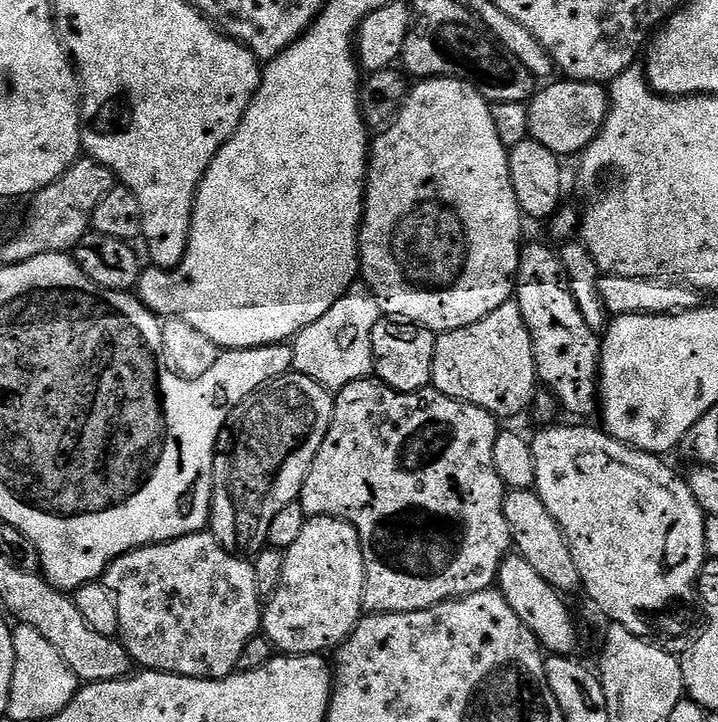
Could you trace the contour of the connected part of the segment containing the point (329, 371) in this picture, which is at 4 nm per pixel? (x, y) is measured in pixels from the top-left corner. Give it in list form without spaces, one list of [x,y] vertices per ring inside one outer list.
[[[362,282],[351,284],[345,290],[344,296],[338,298],[338,302],[334,302],[334,306],[330,306],[330,310],[326,310],[326,314],[322,314],[322,318],[318,318],[318,322],[306,326],[291,341],[292,368],[304,376],[314,378],[314,382],[318,382],[323,388],[329,390],[339,390],[345,388],[350,382],[358,382],[371,377],[374,372],[372,367],[372,331],[381,318],[380,307],[371,290]]]

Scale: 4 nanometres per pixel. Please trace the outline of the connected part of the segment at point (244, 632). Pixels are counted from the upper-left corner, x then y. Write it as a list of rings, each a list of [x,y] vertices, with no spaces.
[[[211,531],[192,532],[177,540],[167,540],[165,544],[147,544],[144,548],[135,548],[133,552],[122,554],[104,571],[102,583],[114,598],[114,606],[118,606],[118,639],[128,651],[128,655],[141,669],[150,672],[165,672],[175,676],[189,676],[199,680],[221,680],[231,676],[238,669],[238,658],[242,658],[242,650],[250,638],[254,638],[262,628],[262,597],[258,590],[258,582],[254,578],[253,561],[235,552],[227,552],[212,535]]]

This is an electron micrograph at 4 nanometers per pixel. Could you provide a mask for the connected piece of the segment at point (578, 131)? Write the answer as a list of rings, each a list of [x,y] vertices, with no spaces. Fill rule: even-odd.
[[[560,78],[557,84],[543,88],[527,101],[529,137],[561,158],[572,155],[575,157],[583,153],[598,135],[604,119],[608,116],[609,89],[600,82],[585,82],[571,78]]]

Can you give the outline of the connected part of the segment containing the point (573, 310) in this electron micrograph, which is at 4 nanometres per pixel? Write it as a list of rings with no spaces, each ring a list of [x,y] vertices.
[[[525,243],[520,250],[520,265],[514,281],[514,303],[522,310],[522,318],[530,330],[536,378],[541,385],[555,398],[557,405],[564,408],[572,416],[588,416],[598,408],[598,381],[600,378],[600,341],[601,337],[590,326],[586,326],[586,318],[582,318],[582,310],[578,310],[578,302],[570,290],[568,280],[564,276],[564,268],[560,257],[544,244]]]

